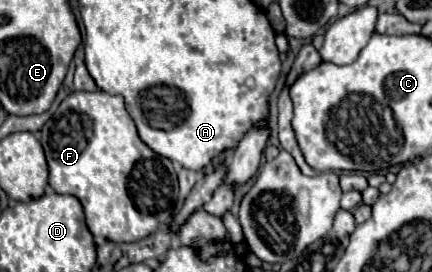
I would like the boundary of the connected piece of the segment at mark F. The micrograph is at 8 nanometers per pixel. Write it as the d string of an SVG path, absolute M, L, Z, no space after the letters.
M73 92L69 94L41 128L41 146L49 164L49 186L57 194L71 194L79 198L85 210L85 222L93 236L105 236L111 242L137 242L153 234L161 224L171 220L173 206L179 196L177 172L171 160L159 156L141 142L131 116L125 110L123 98L95 92Z

